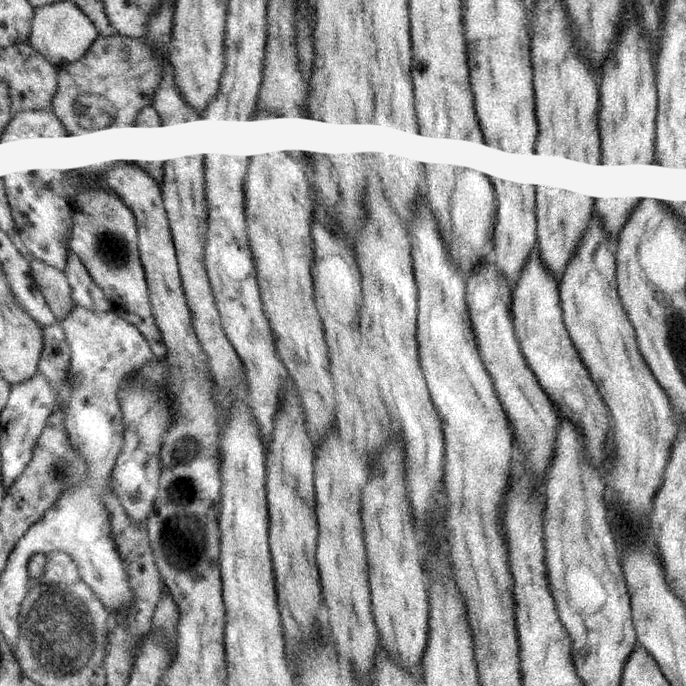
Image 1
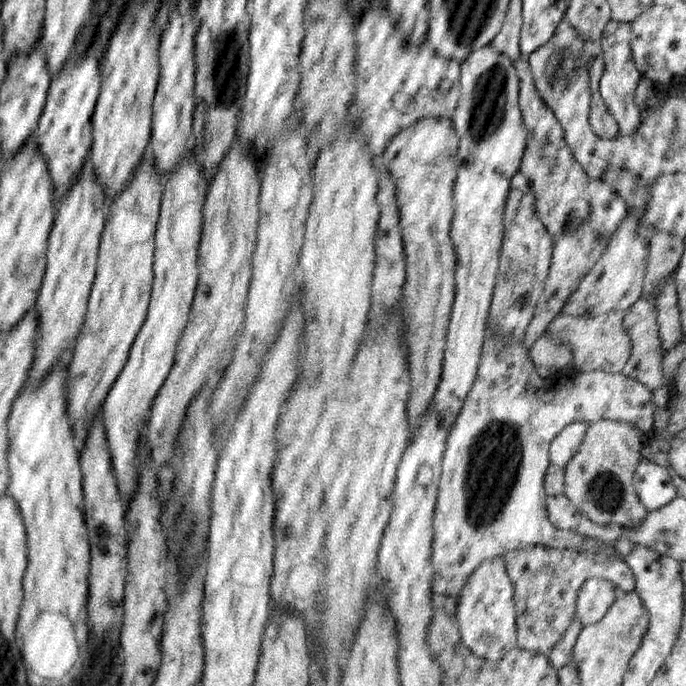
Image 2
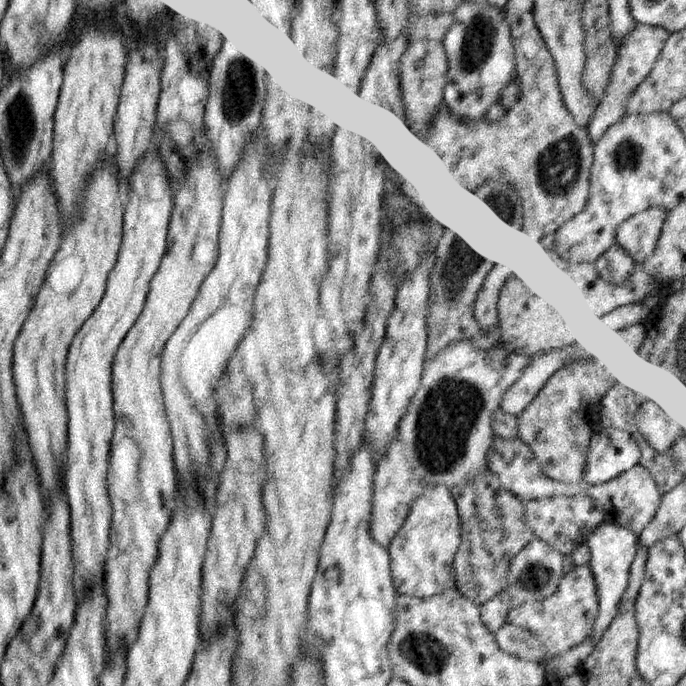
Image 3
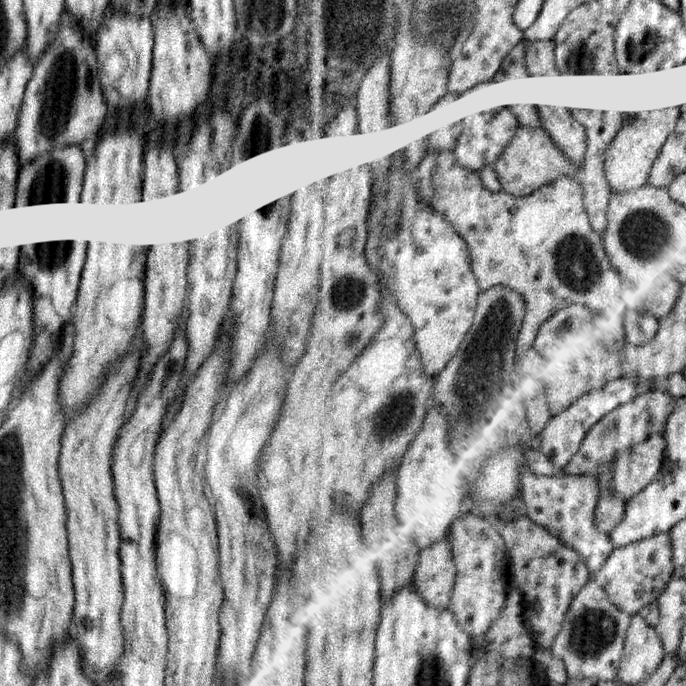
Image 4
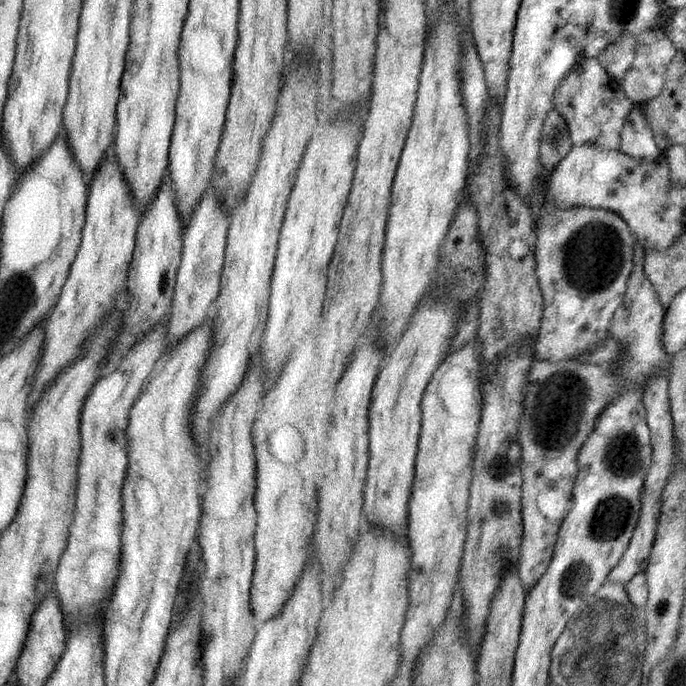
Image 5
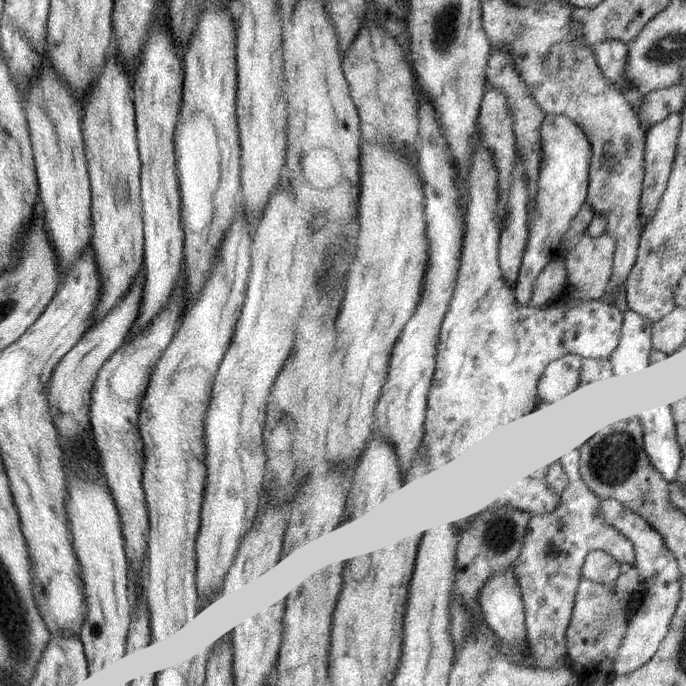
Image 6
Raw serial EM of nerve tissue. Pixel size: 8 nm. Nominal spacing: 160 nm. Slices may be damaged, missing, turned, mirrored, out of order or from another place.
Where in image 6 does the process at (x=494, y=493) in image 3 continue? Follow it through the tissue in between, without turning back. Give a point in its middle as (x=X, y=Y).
(x=551, y=565)

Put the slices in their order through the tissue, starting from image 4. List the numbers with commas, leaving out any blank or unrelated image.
4, 3, 2, 6, 1, 5

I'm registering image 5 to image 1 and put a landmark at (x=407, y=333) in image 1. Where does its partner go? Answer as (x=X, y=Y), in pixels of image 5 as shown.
(x=274, y=327)

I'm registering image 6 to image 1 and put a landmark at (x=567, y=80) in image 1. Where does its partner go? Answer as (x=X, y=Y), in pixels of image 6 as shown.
(x=101, y=44)

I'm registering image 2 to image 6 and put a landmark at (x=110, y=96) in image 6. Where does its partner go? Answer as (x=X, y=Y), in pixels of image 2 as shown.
(x=146, y=146)

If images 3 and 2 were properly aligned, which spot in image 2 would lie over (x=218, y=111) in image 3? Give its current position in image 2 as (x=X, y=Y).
(x=246, y=160)

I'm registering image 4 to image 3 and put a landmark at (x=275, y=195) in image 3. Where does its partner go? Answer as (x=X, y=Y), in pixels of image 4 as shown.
(x=305, y=273)

